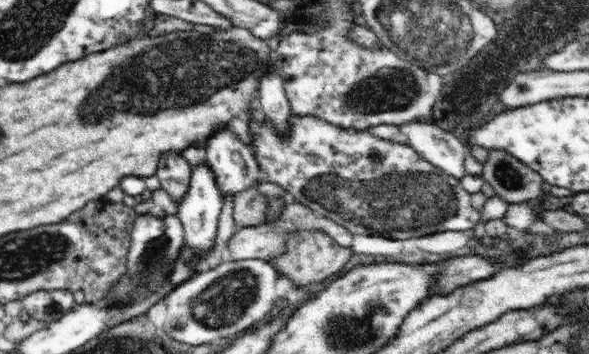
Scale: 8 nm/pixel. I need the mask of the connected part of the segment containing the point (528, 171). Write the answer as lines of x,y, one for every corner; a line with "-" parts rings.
488,149
488,159
482,163
482,176
495,191
495,195
510,204
538,201
543,196
542,176
501,149

